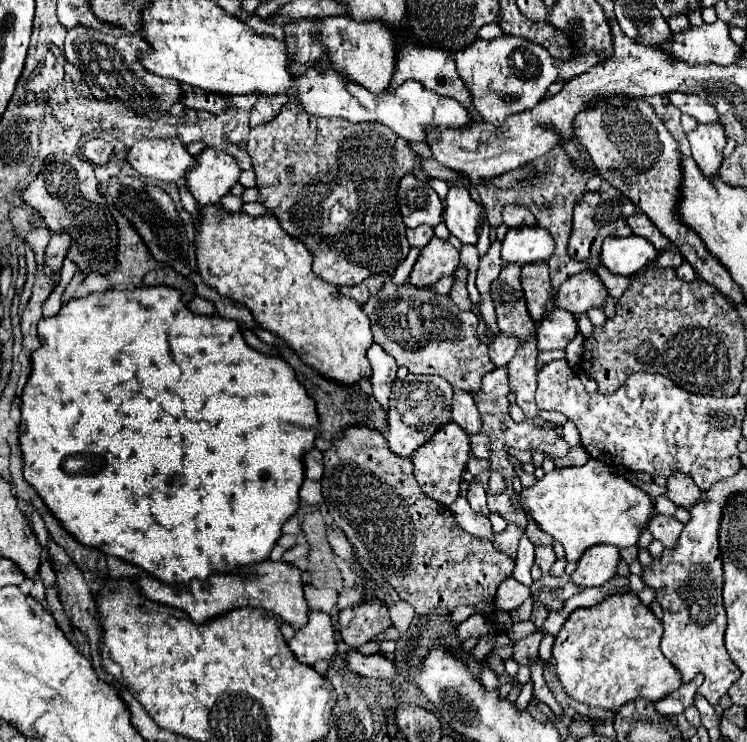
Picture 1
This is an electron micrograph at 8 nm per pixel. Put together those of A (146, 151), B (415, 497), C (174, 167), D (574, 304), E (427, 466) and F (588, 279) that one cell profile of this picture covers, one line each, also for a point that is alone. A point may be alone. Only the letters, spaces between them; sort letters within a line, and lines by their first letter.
A C
B
D F
E

